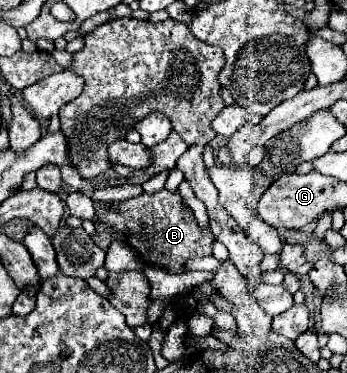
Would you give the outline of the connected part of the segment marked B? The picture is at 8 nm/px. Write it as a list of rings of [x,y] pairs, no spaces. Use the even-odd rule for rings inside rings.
[[[162,188],[158,194],[152,196],[144,192],[142,196],[136,196],[124,204],[116,204],[116,208],[118,212],[106,214],[106,210],[100,204],[96,206],[100,220],[100,224],[96,224],[98,228],[96,244],[104,250],[108,250],[110,246],[110,230],[114,228],[124,234],[124,240],[140,254],[144,262],[156,264],[170,272],[182,272],[182,266],[188,258],[212,254],[212,240],[214,240],[212,232],[202,234],[192,210],[182,208],[182,196],[178,192],[172,194],[166,188]]]

